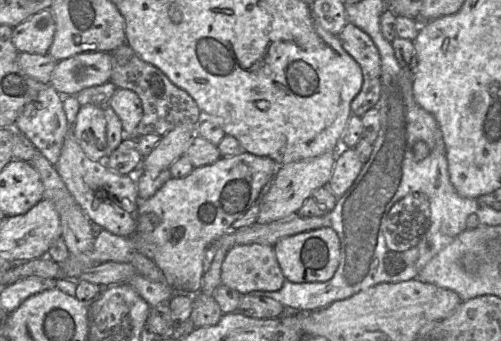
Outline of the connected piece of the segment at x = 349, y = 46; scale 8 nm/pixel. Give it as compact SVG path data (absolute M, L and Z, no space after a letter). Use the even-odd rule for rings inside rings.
M347 22L338 34L343 49L362 70L363 83L360 92L351 102L353 115L361 117L374 107L381 92L381 57L378 48L363 30Z

